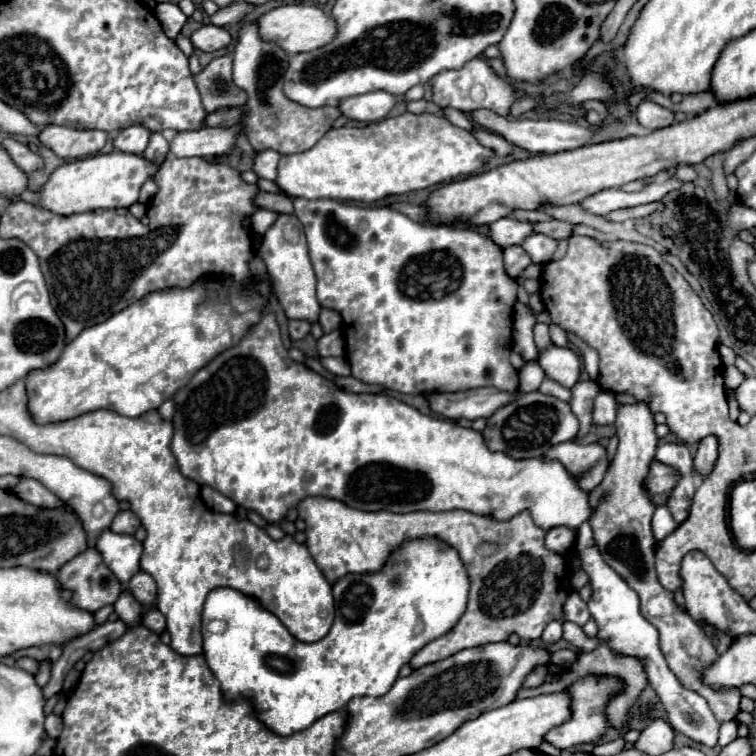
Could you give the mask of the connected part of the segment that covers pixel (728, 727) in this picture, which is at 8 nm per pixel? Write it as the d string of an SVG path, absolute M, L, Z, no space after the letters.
M724 722L720 726L720 738L718 738L718 746L724 748L726 744L730 744L732 740L736 740L736 730L738 730L738 724L736 722Z

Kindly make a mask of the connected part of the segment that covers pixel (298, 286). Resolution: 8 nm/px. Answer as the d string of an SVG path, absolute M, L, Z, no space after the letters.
M280 214L276 224L264 234L262 244L256 252L268 266L268 274L272 280L272 288L290 320L308 320L318 322L322 306L316 298L316 276L306 248L304 228L294 214Z

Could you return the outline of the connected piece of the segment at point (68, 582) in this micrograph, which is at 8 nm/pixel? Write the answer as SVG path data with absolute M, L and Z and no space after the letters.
M88 548L82 554L78 554L74 560L66 562L60 572L56 572L58 584L62 590L70 590L72 592L72 604L78 606L80 610L86 612L96 612L102 606L114 604L118 600L118 596L122 594L122 584L118 582L118 578L110 572L110 568L102 562L102 556L96 552L96 548Z

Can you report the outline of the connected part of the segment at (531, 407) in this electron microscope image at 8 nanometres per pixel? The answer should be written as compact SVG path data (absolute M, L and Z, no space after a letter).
M530 392L498 408L486 420L482 434L490 450L500 450L512 458L536 458L544 456L556 444L574 440L578 434L578 418L568 402L542 392Z

